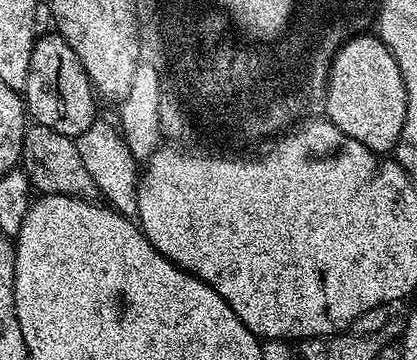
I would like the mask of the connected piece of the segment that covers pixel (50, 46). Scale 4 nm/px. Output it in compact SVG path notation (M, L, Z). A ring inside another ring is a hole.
M58 33L43 35L33 45L22 98L31 122L56 134L77 137L98 119L93 85L74 49Z

